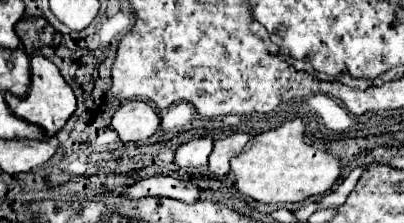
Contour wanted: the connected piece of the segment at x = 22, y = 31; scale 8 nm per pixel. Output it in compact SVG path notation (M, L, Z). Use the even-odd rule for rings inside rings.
M34 16L22 18L16 24L16 34L20 34L22 48L26 48L28 54L40 48L54 48L54 44L60 44L64 38L46 22L46 18L34 18Z

